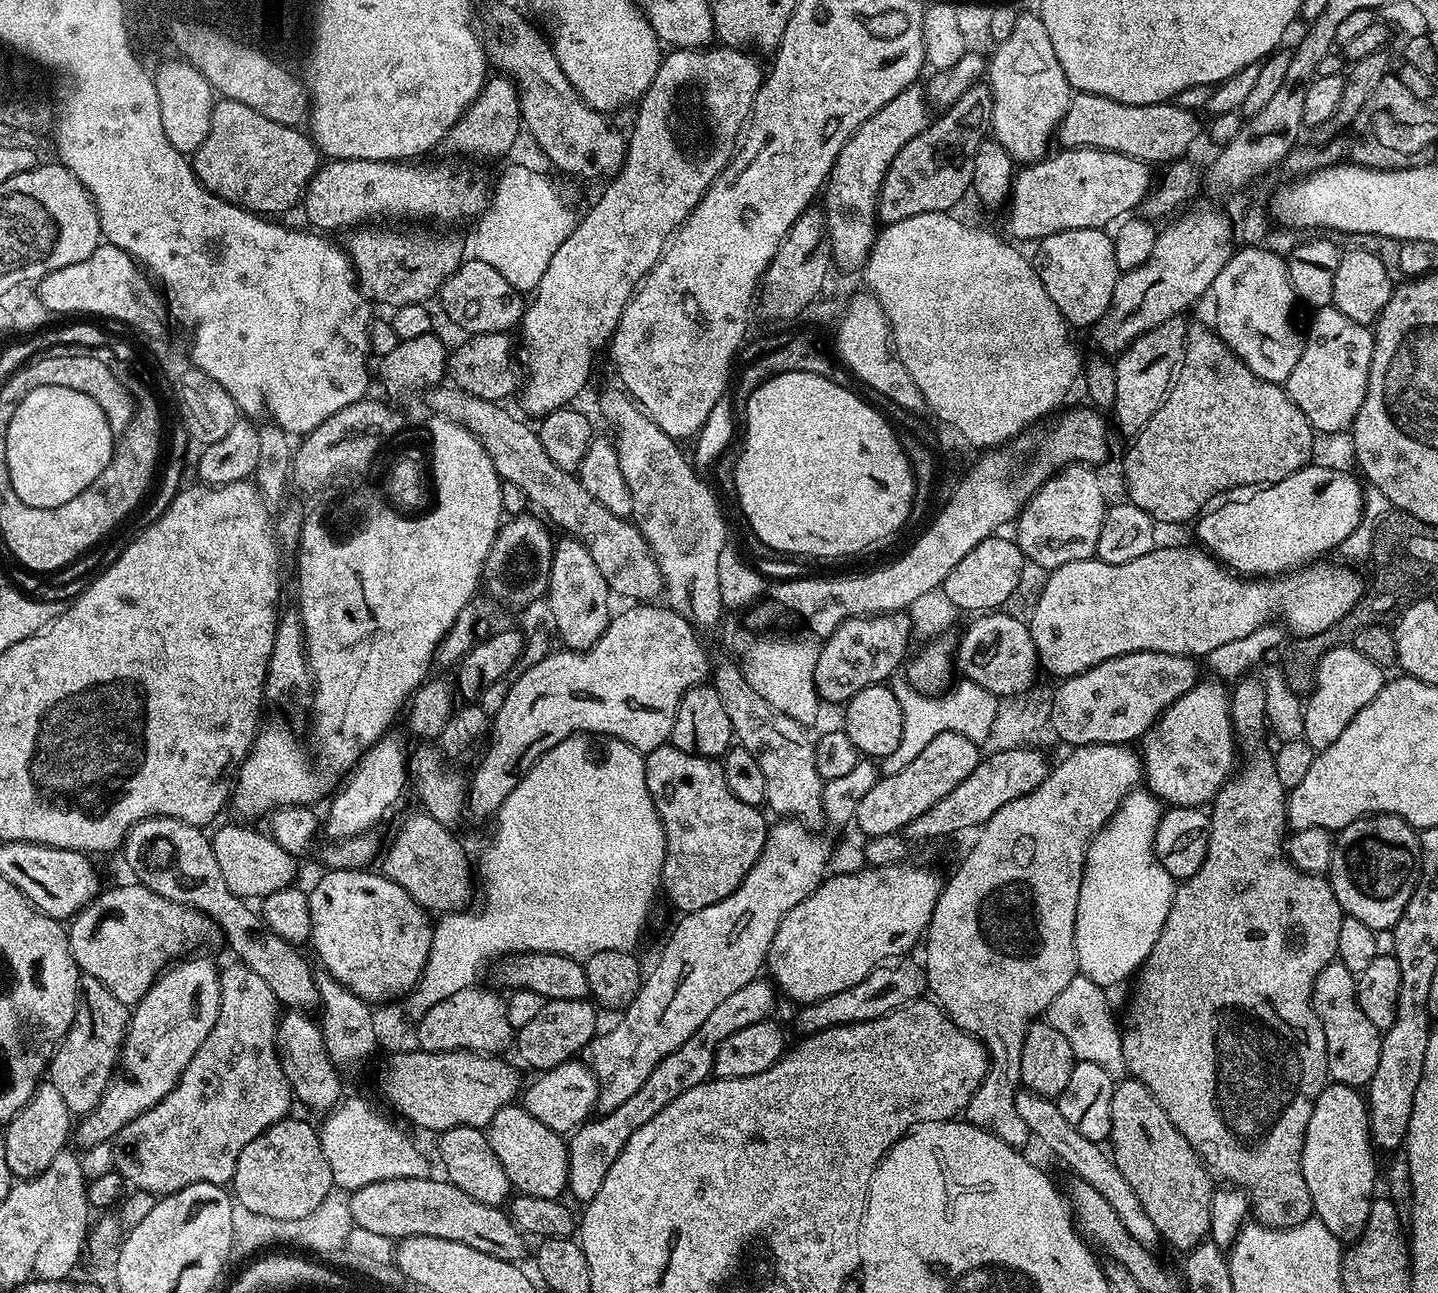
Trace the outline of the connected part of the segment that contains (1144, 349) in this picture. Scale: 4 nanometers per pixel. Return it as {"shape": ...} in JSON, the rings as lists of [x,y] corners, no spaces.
{"shape":[[[1183,315],[1170,318],[1162,322],[1162,326],[1154,326],[1154,330],[1145,332],[1139,336],[1131,346],[1115,357],[1116,366],[1116,397],[1114,406],[1110,409],[1111,415],[1116,415],[1116,424],[1120,432],[1127,438],[1135,438],[1150,422],[1150,418],[1162,406],[1162,402],[1168,396],[1168,390],[1172,386],[1173,379],[1184,359],[1184,347],[1188,344],[1189,321],[1184,321]]]}

